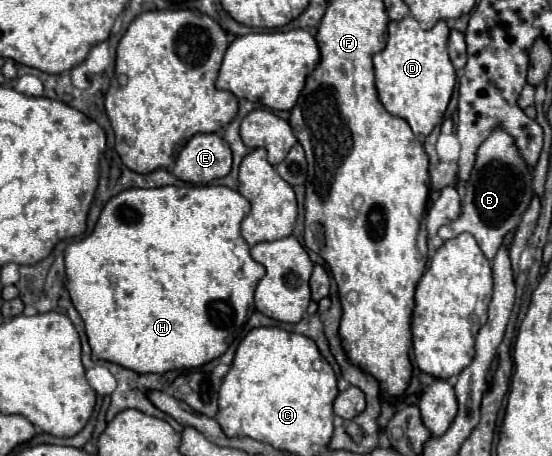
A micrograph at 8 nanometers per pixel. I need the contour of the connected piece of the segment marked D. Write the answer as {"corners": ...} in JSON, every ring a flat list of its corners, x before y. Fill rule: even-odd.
{"corners":[[414,17,390,21,386,49,374,55,380,103,390,115,406,119,416,135,428,135,442,121,456,85,456,73,446,49,448,33,446,21,438,21,430,31,424,31]]}

